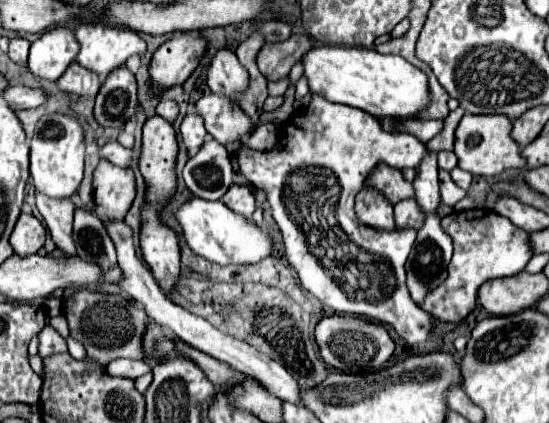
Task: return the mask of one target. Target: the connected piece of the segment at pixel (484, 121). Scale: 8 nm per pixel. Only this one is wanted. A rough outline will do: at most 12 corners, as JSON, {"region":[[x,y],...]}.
{"region":[[467,113],[455,131],[459,167],[491,179],[523,169],[511,121]]}

